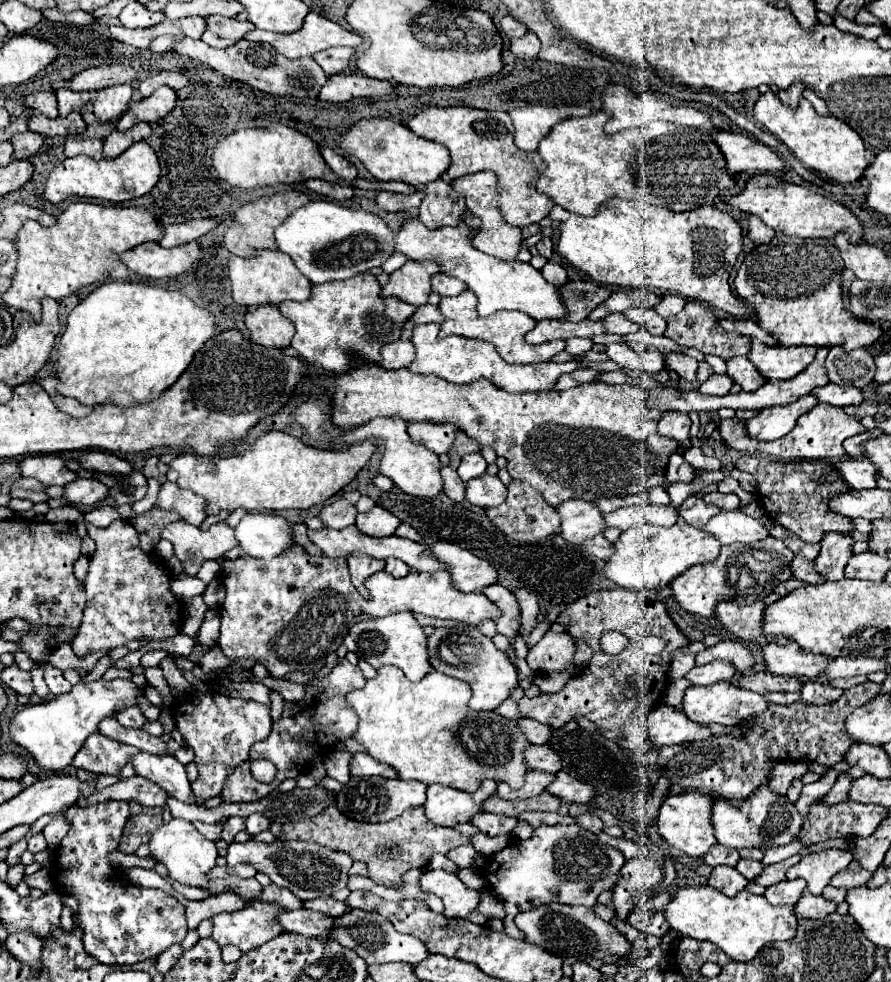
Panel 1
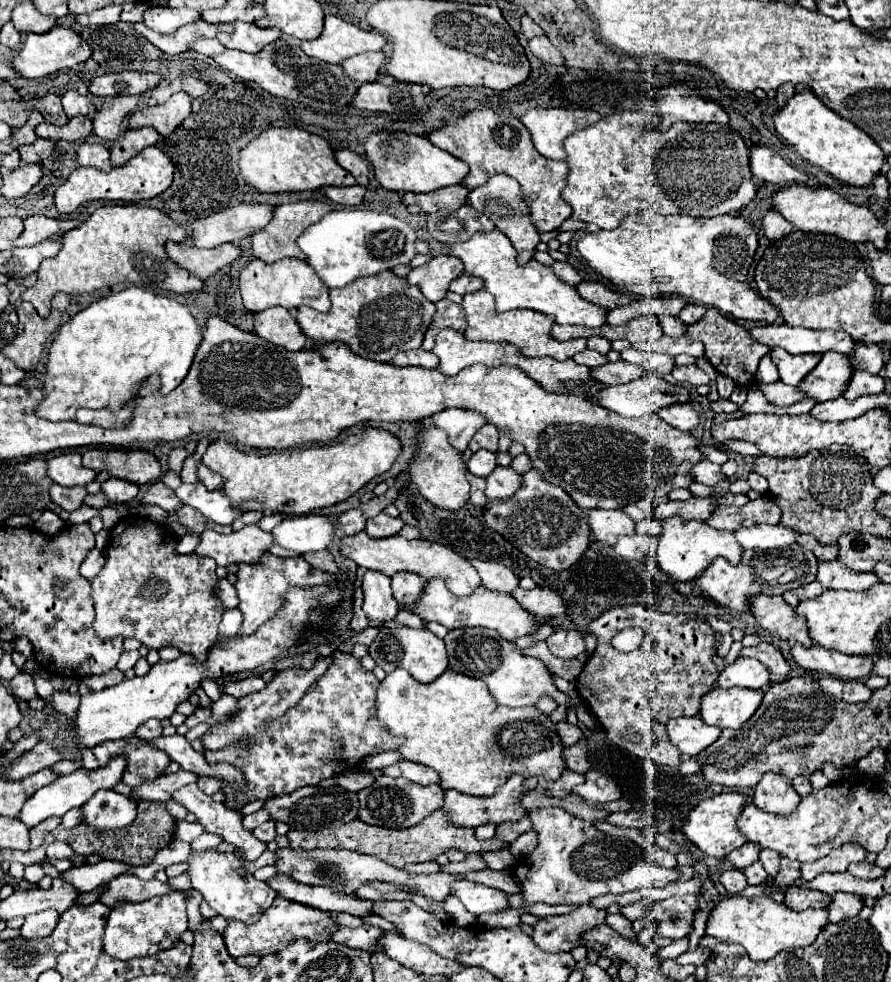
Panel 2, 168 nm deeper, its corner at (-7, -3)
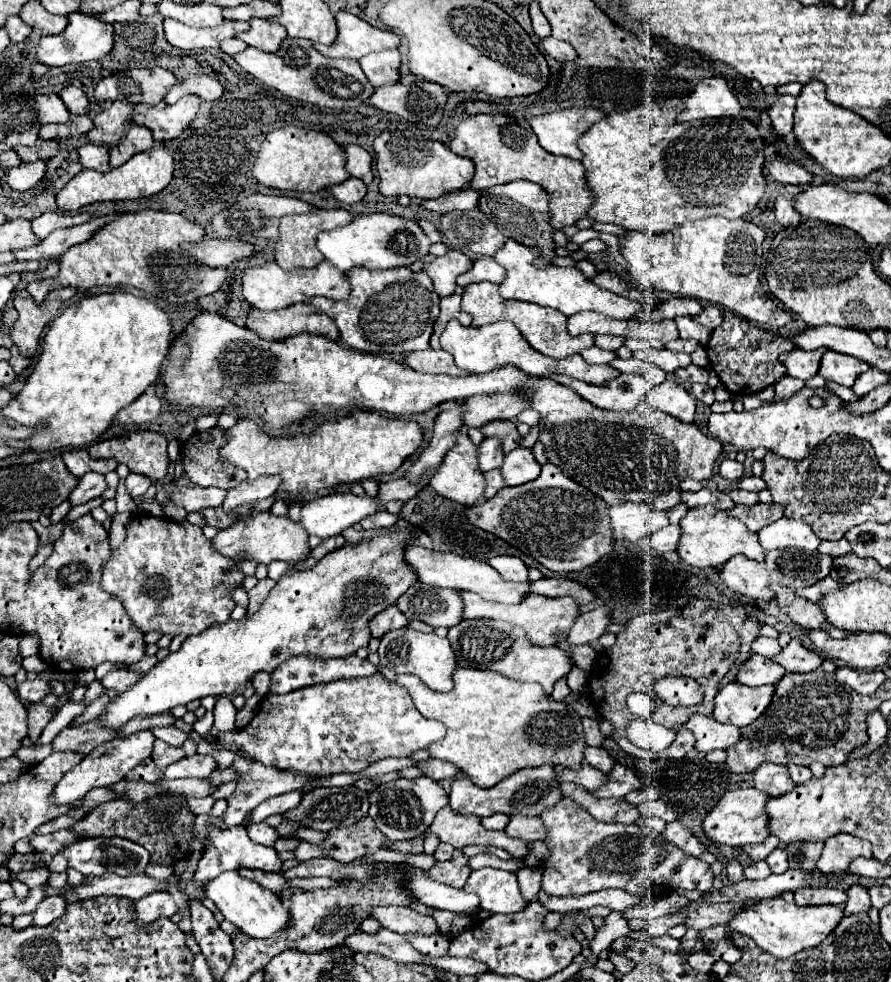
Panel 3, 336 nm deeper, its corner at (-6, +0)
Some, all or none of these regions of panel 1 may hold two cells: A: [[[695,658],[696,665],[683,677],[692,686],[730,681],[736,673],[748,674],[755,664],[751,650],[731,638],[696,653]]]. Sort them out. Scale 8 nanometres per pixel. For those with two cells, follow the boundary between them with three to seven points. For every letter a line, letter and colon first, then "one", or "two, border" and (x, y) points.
A: two, border (696, 665), (724, 659), (737, 672)

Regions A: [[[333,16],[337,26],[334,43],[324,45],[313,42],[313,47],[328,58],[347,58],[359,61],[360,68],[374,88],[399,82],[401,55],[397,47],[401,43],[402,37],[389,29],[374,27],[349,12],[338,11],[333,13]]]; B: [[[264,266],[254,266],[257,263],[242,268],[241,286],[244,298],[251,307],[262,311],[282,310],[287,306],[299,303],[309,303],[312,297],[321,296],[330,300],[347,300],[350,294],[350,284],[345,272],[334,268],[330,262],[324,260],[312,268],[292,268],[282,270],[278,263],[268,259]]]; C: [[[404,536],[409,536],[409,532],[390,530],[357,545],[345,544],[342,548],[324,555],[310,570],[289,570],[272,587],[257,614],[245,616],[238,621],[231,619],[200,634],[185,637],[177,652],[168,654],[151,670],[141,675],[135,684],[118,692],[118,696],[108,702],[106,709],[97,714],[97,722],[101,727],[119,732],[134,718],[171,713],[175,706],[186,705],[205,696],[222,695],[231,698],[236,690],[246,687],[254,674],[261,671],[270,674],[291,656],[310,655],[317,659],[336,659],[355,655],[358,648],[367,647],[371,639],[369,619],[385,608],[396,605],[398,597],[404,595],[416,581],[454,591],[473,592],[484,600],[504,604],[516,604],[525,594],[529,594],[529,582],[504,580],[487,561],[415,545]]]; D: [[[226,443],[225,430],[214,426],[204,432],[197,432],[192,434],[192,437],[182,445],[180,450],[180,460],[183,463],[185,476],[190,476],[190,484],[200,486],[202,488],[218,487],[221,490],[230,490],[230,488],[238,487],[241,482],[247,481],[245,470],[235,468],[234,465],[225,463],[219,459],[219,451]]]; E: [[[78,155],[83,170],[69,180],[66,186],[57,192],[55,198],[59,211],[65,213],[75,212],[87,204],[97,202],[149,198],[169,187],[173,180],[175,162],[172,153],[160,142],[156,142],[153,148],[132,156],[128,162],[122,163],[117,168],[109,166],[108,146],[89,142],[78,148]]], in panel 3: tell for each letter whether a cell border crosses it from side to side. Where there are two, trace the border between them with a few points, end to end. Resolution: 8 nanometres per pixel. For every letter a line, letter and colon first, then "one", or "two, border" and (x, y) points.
A: two, border (396, 49), (386, 48), (379, 51), (371, 51), (359, 61)
B: one
C: two, border (409, 541), (403, 548), (402, 557), (413, 569), (417, 580)
D: one
E: two, border (83, 169), (96, 169), (100, 172), (111, 169)

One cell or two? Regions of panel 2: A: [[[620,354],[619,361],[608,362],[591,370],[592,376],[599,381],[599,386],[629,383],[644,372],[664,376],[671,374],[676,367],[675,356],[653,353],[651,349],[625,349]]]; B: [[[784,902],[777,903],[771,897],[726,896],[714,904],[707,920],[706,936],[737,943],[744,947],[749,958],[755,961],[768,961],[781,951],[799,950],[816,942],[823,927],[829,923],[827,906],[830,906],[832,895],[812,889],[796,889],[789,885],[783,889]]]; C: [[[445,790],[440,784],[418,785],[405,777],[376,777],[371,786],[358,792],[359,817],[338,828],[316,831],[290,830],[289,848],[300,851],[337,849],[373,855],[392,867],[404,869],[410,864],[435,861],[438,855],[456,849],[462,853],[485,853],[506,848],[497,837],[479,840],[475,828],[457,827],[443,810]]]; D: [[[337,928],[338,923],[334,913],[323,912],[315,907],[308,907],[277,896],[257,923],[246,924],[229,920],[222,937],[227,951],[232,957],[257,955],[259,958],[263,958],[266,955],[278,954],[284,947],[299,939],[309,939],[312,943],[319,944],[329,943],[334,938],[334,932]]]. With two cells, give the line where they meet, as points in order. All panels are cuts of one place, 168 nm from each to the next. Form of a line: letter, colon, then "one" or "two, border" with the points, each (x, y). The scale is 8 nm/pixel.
A: two, border (620, 359), (636, 364), (643, 372)
B: two, border (783, 902), (794, 910), (825, 908)
C: two, border (441, 809), (431, 812), (408, 828), (387, 828), (365, 823), (358, 818)
D: one

